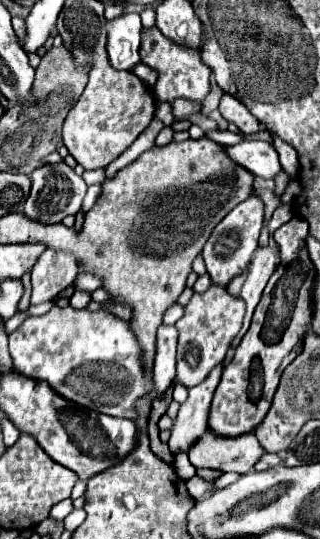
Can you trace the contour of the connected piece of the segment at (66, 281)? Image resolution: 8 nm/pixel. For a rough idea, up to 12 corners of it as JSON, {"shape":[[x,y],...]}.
{"shape":[[48,247],[32,269],[32,305],[74,283],[74,255]]}

